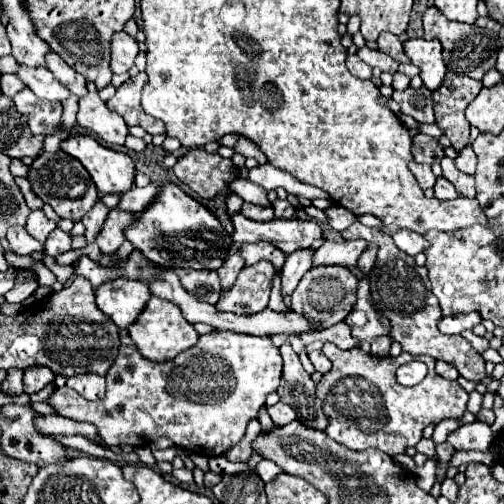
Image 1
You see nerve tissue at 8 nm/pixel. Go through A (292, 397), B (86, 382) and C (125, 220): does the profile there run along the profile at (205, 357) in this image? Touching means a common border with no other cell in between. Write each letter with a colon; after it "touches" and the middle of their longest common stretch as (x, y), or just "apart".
A: touches (281, 368)
B: touches (87, 398)
C: apart

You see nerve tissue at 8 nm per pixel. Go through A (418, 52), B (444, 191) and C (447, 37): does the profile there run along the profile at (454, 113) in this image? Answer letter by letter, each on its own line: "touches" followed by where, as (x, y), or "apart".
A: touches (441, 82)
B: apart
C: touches (464, 74)

